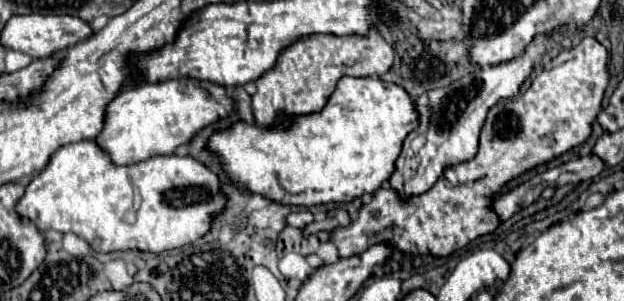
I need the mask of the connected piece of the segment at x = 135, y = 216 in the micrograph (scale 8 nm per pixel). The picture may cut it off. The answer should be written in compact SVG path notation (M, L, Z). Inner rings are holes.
M81 140L61 146L51 156L47 168L29 182L27 194L19 200L17 210L21 216L31 218L39 230L73 232L101 254L115 250L161 254L191 244L211 230L213 218L227 208L227 194L223 194L221 188L221 178L191 156L153 156L139 164L117 166L95 140Z

